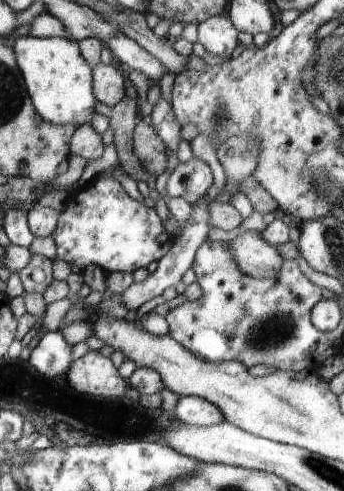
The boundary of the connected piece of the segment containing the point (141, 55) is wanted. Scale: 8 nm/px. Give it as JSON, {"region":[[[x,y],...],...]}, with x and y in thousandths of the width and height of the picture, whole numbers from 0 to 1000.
{"region":[[[340,71],[328,79],[311,79],[305,94],[323,102],[334,122],[372,132],[381,145],[404,145],[433,167],[448,165],[462,171],[477,151],[488,149],[468,124],[427,108],[375,75]]]}

